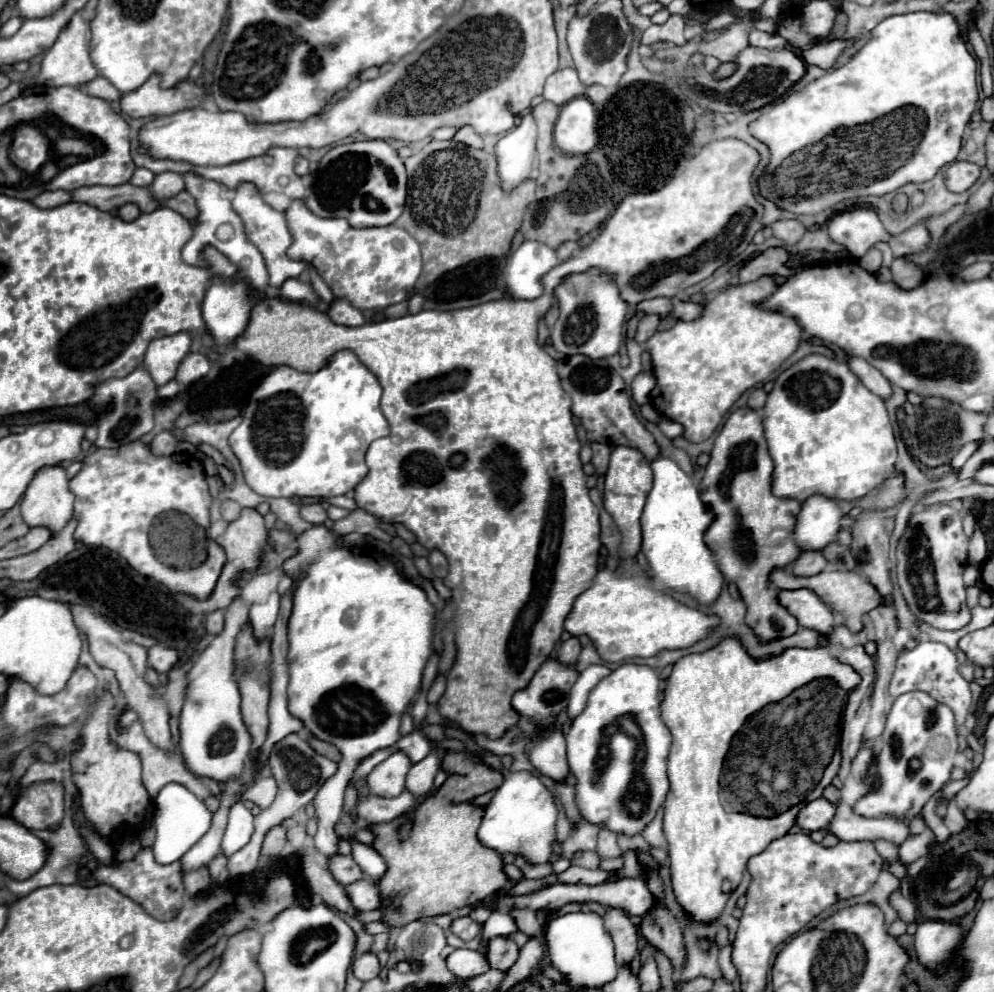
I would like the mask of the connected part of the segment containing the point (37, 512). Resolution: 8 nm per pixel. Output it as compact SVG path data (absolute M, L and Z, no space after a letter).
M60 465L40 469L24 493L22 519L30 529L44 527L44 529L50 529L52 537L56 537L66 527L66 523L72 521L72 517L74 517L74 495L68 489L66 471Z

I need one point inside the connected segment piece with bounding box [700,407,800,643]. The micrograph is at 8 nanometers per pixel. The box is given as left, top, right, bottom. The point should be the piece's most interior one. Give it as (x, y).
(749, 537)

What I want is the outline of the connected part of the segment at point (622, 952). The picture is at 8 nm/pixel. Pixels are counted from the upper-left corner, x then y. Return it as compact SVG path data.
M608 909L608 913L604 915L604 923L614 939L616 961L620 965L630 965L634 955L638 953L638 935L634 923L622 909Z

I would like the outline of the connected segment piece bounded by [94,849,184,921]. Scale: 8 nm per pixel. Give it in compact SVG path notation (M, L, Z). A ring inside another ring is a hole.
M140 849L136 859L126 863L114 863L114 867L98 865L94 877L100 883L108 883L116 887L122 895L142 905L142 909L146 909L146 913L150 913L158 921L170 921L170 917L174 917L174 913L178 913L178 909L182 909L184 905L184 885L182 885L180 863L176 861L170 865L160 865L156 863L150 849Z

